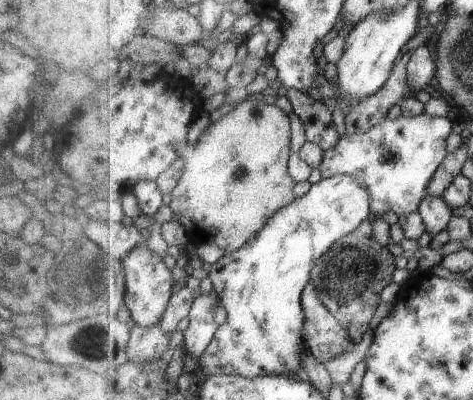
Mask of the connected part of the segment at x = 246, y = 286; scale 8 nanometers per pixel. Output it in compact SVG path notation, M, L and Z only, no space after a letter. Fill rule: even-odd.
M338 174L321 179L304 197L296 198L288 207L270 218L266 227L244 247L225 253L220 261L211 264L209 277L213 291L218 294L227 318L219 326L208 349L198 359L200 381L218 374L255 378L303 373L303 354L307 350L306 314L301 302L303 291L311 283L311 271L318 259L341 237L352 233L366 220L373 218L370 204L369 191L355 177Z

